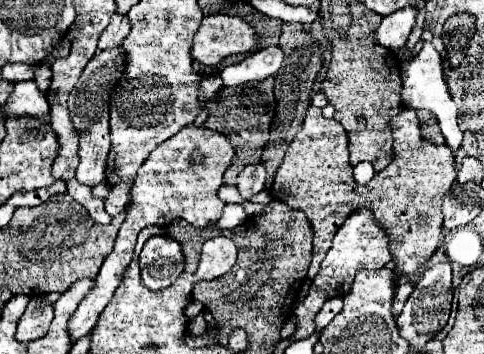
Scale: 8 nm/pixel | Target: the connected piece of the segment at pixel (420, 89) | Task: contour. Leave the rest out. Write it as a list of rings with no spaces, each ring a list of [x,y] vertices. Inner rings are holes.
[[[426,42],[424,48],[418,52],[418,56],[414,56],[408,62],[402,62],[400,78],[402,78],[402,104],[406,108],[414,108],[414,110],[422,110],[422,108],[430,110],[438,118],[440,130],[442,130],[442,134],[446,138],[446,144],[456,154],[458,148],[460,148],[460,142],[462,142],[462,130],[456,124],[458,110],[456,110],[456,104],[452,102],[452,98],[448,94],[448,86],[446,86],[446,80],[444,80],[444,68],[442,68],[440,52],[430,42]]]

